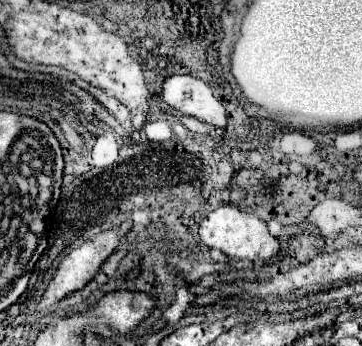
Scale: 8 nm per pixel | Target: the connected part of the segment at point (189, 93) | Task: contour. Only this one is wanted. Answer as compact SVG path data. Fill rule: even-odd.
M173 75L163 83L163 101L183 115L191 115L213 127L225 127L225 107L211 93L209 85L191 75Z

